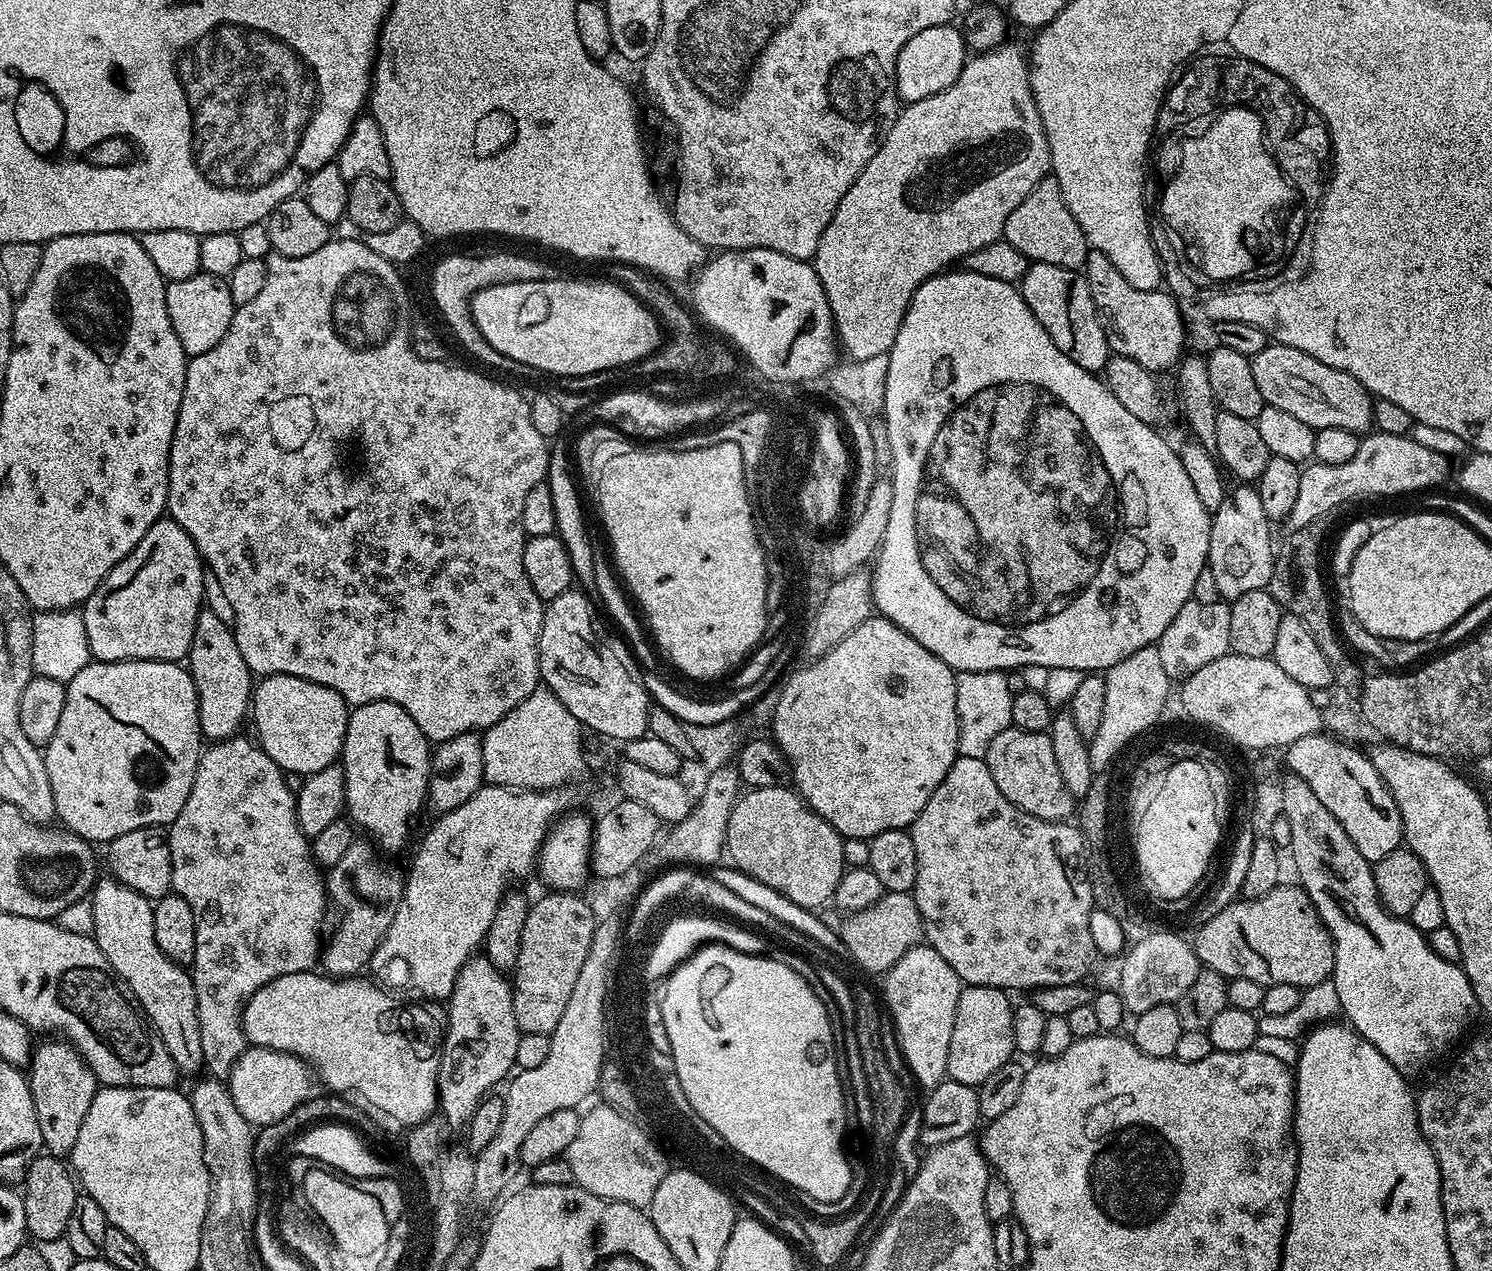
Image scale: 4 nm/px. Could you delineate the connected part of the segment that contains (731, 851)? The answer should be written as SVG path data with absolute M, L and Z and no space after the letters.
M779 784L745 791L731 810L727 820L725 851L732 858L733 867L756 877L764 885L778 890L796 905L809 910L828 903L835 897L838 882L846 871L844 862L844 839L821 815L809 807L791 787Z

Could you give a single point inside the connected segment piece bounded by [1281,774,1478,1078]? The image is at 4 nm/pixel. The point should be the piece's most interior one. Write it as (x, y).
(1393, 990)

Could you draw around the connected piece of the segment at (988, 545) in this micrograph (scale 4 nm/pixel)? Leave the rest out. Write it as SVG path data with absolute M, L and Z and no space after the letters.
M945 270L938 276L931 276L914 294L906 314L902 318L902 326L898 330L898 338L894 338L894 346L888 354L888 373L886 374L886 398L884 399L884 410L882 419L890 434L890 445L893 450L893 462L890 469L890 479L894 486L894 503L890 505L890 522L886 526L884 541L880 544L878 555L875 557L876 572L871 573L872 578L872 602L875 611L884 619L897 624L902 631L910 634L926 650L930 650L942 662L946 662L957 673L961 672L998 672L1001 670L1029 670L1028 668L1073 668L1085 674L1100 674L1105 670L1113 668L1118 662L1130 658L1143 648L1151 648L1157 643L1164 630L1175 620L1182 606L1188 600L1193 599L1196 583L1200 580L1200 575L1205 575L1208 562L1208 547L1210 546L1210 526L1212 517L1198 502L1198 494L1194 491L1194 486L1190 482L1190 477L1186 475L1186 470L1182 470L1179 451L1175 447L1171 448L1162 437L1156 433L1157 429L1151 424L1144 424L1134 414L1118 402L1110 394L1110 390L1105 388L1103 379L1090 378L1089 373L1080 371L1079 366L1072 364L1058 346L1046 334L1046 326L1034 318L1030 306L1022 298L1019 287L1006 282L998 282L998 278L986 278L986 274L974 274L967 270Z

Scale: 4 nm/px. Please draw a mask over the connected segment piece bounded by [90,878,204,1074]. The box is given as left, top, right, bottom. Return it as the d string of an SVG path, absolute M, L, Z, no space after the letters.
M115 878L107 879L97 879L90 893L94 914L91 935L102 954L106 954L106 962L110 962L116 975L124 979L134 998L138 998L151 1027L162 1038L177 1073L201 1071L204 1068L202 1034L198 1030L192 973L185 965L166 958L158 942L154 942L153 901Z

